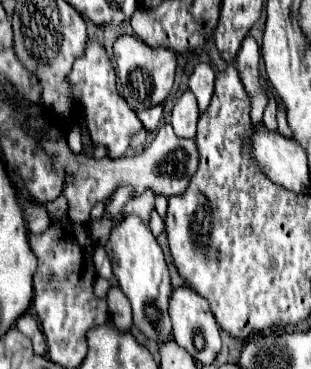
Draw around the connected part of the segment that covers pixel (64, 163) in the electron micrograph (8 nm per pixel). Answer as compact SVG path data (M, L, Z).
M28 106L28 114L26 114L26 128L30 128L30 132L36 136L36 140L40 140L38 144L44 148L46 154L50 154L54 168L58 172L63 173L62 194L68 200L70 212L68 218L74 224L88 224L90 220L90 210L96 202L106 202L112 194L114 188L118 186L132 186L138 192L142 192L144 188L154 190L156 194L162 194L166 198L176 196L176 194L184 194L192 176L198 172L200 166L200 154L198 154L198 146L194 140L180 140L172 126L166 124L162 126L156 136L148 142L148 146L144 148L142 154L134 156L134 158L118 158L118 160L94 160L88 158L84 154L74 154L68 146L66 140L66 132L58 126L58 124L50 124L46 126L46 116L42 112L40 106Z

